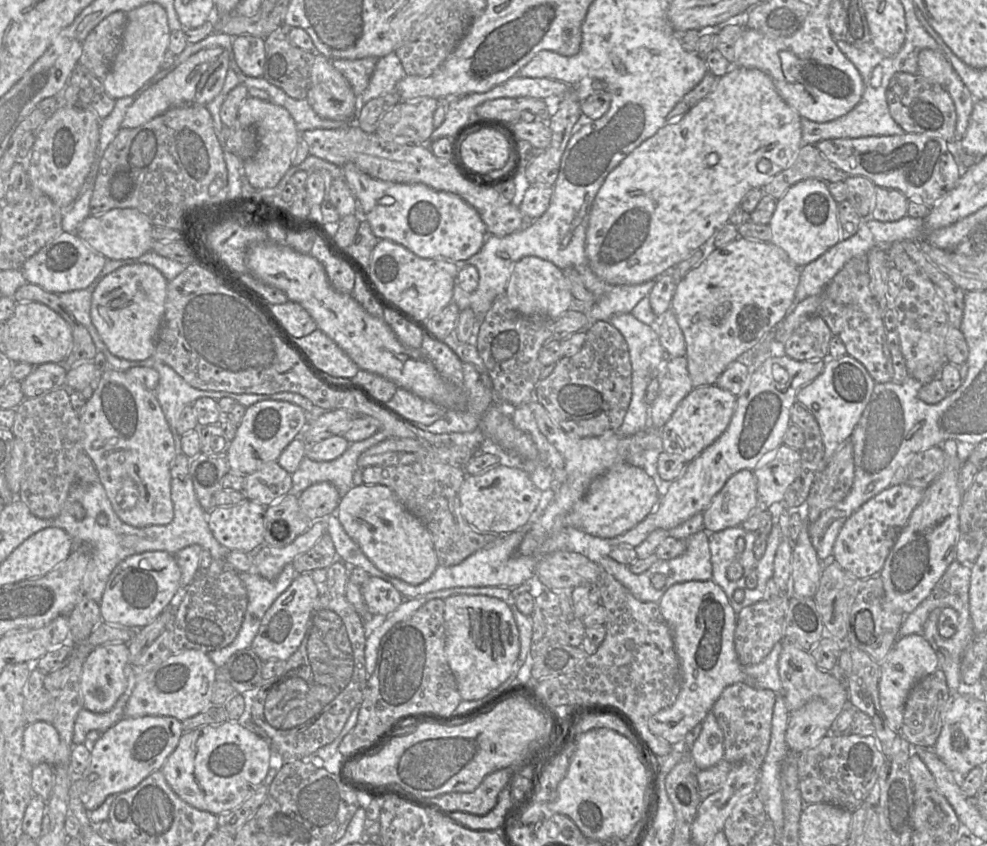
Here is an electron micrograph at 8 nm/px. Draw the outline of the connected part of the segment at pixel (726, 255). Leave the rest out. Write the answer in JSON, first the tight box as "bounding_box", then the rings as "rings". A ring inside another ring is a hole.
{"bounding_box":[671,238,800,388],"rings":[[[737,238],[716,249],[708,249],[705,258],[676,284],[671,310],[676,316],[686,343],[687,369],[693,388],[712,386],[737,358],[756,345],[794,306],[800,280],[797,267],[780,247],[768,242]]]}

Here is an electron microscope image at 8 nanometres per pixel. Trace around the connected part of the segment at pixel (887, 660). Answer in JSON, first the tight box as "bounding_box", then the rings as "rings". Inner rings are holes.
{"bounding_box":[879,634,939,733],"rings":[[[910,634],[899,637],[882,662],[880,662],[881,677],[879,681],[879,700],[888,726],[897,733],[903,723],[904,708],[907,696],[912,687],[923,677],[939,668],[935,650],[921,634]]]}

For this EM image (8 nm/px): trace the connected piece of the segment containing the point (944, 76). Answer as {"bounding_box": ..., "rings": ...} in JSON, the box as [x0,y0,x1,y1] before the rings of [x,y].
{"bounding_box":[918,49,956,87],"rings":[[[923,49],[918,58],[920,76],[928,82],[946,87],[956,74],[951,63],[938,49]]]}

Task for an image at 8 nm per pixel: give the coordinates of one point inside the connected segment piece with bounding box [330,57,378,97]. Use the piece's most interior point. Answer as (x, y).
(358, 72)

